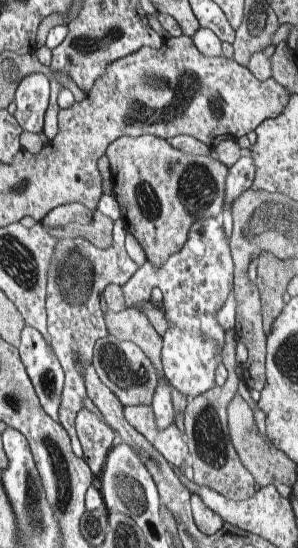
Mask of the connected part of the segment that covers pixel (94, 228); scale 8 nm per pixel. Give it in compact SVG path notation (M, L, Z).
M98 208L93 211L92 222L86 225L71 223L63 228L46 228L51 236L62 239L63 237L83 237L92 241L97 248L107 250L113 244L113 227L115 222L107 218Z

